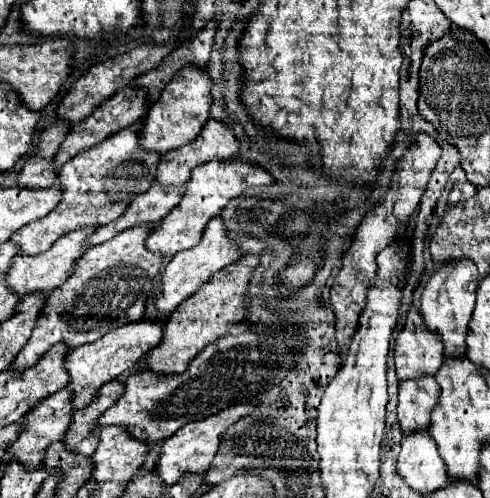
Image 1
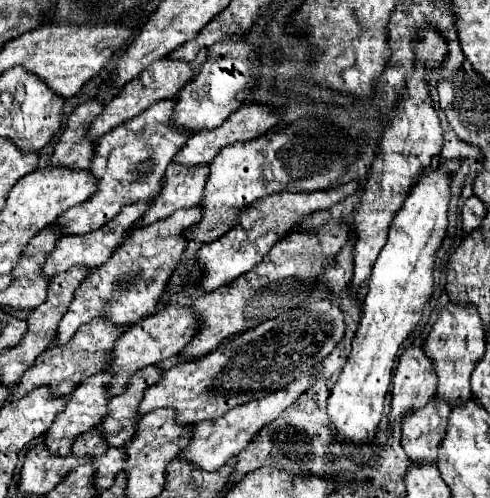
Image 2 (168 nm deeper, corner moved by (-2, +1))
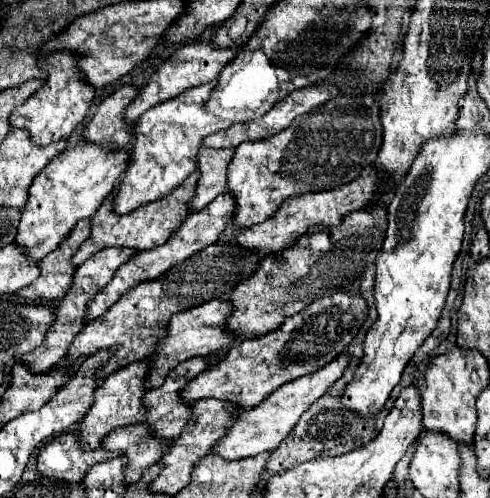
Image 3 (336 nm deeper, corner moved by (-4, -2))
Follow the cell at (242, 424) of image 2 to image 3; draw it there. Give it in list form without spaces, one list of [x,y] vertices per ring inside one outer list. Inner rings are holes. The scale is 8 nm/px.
[[[342,353],[340,357],[336,357],[334,361],[324,365],[322,369],[318,369],[318,371],[314,371],[310,375],[302,375],[302,379],[294,379],[294,383],[286,383],[286,387],[280,387],[278,391],[274,391],[274,395],[268,395],[260,405],[256,405],[256,407],[252,407],[248,411],[240,411],[234,417],[228,433],[222,439],[218,439],[218,443],[210,449],[210,453],[212,455],[220,455],[226,461],[234,461],[234,459],[254,457],[254,455],[272,451],[294,429],[294,425],[298,423],[300,415],[318,397],[322,397],[334,381],[338,381],[342,377],[346,365],[348,365],[348,355]]]

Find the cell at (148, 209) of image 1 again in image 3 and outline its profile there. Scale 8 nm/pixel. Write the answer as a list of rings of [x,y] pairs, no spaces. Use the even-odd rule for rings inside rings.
[[[200,149],[198,151],[198,167],[200,173],[196,195],[188,203],[188,211],[204,209],[214,197],[226,191],[226,171],[228,163],[234,155],[234,149]]]

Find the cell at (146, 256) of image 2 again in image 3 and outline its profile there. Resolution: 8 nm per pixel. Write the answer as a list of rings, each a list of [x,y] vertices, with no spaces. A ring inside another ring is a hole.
[[[222,193],[222,195],[218,195],[212,203],[208,203],[202,211],[190,213],[190,215],[184,219],[184,223],[180,223],[178,231],[176,231],[164,245],[154,247],[154,249],[150,249],[150,251],[138,251],[136,255],[132,255],[132,257],[116,271],[116,275],[112,277],[112,281],[110,281],[102,291],[98,291],[96,297],[88,303],[88,307],[86,307],[86,319],[92,321],[92,319],[104,315],[104,313],[108,311],[108,307],[112,307],[114,301],[118,301],[126,291],[130,291],[130,287],[136,287],[138,283],[148,283],[148,281],[158,279],[158,277],[164,275],[170,267],[182,263],[184,259],[188,259],[188,257],[194,255],[196,251],[212,245],[212,243],[218,239],[218,235],[224,231],[224,227],[228,225],[230,217],[232,217],[232,211],[234,211],[234,199],[232,199],[232,195]]]

